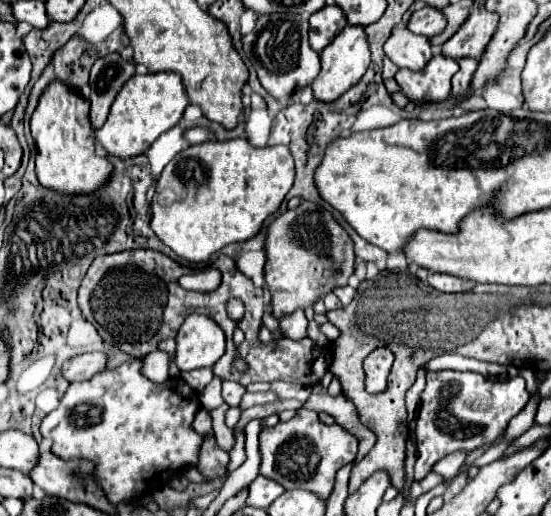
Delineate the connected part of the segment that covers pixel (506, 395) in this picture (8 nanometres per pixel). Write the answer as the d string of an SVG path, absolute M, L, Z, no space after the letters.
M429 372L417 414L417 464L415 478L423 478L443 456L457 450L475 450L495 440L509 420L525 406L529 392L521 376L511 380L483 378L475 372Z

